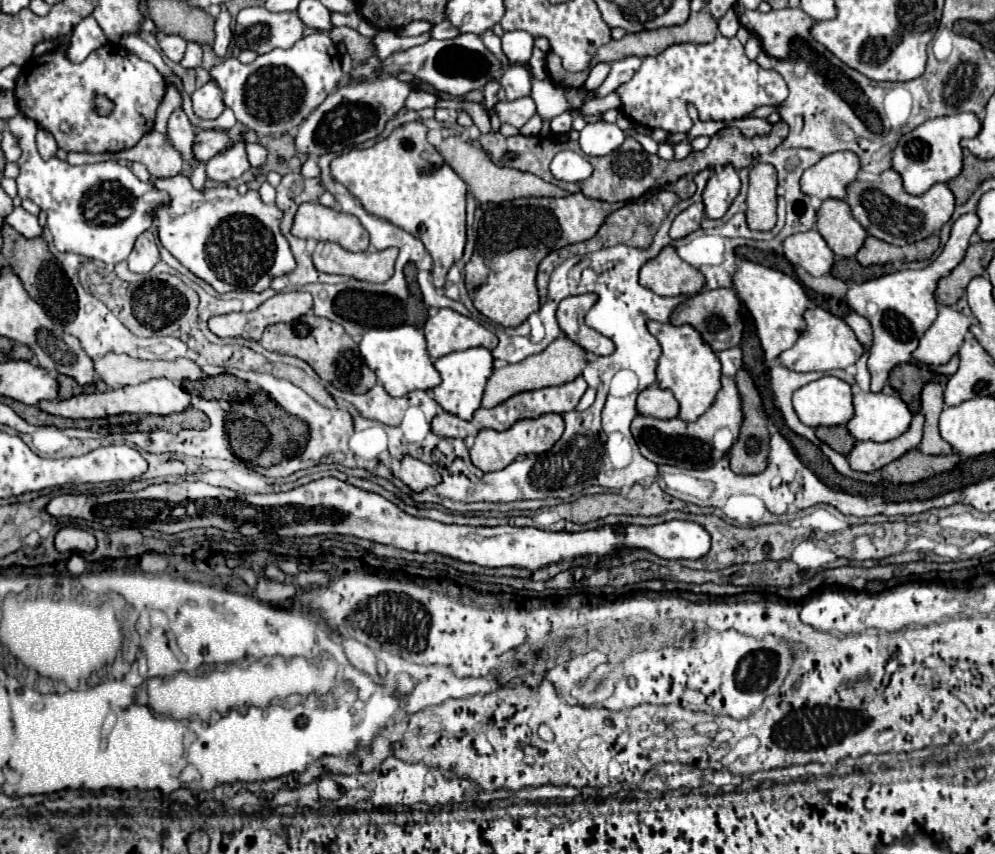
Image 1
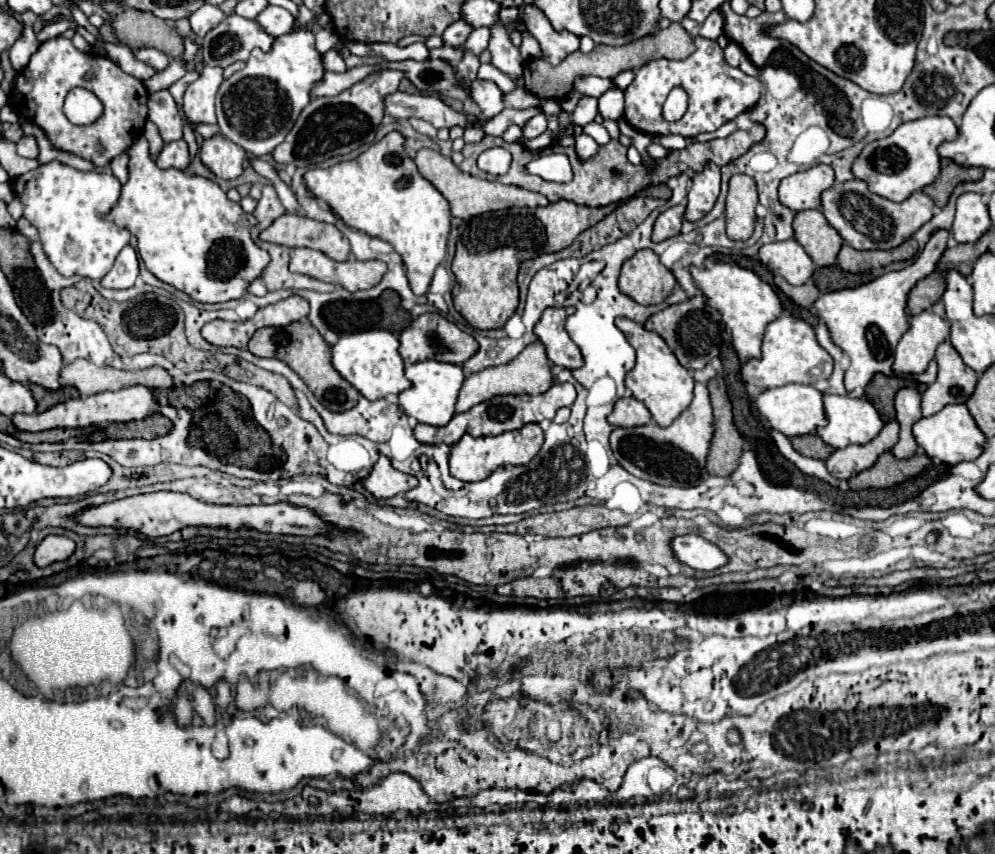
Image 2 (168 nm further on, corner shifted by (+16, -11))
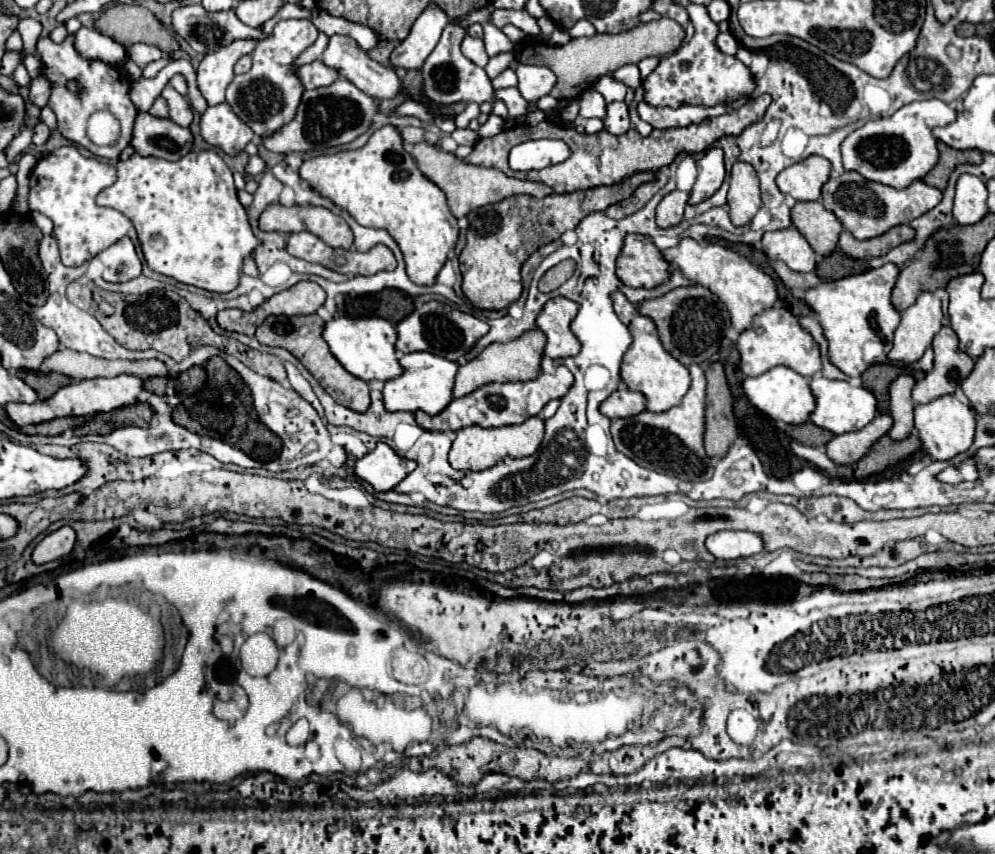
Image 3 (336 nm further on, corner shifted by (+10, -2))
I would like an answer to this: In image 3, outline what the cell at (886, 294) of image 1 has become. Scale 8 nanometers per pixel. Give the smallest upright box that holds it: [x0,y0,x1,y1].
[804,263,900,377]

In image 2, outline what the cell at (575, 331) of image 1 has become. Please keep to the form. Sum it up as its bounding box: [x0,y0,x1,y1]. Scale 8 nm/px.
[534,308,584,370]

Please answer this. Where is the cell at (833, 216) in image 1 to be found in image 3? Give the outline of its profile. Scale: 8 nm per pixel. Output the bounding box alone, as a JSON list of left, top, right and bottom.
[790,203,842,255]

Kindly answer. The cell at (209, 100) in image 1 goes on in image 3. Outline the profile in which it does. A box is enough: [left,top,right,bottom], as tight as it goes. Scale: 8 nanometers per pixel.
[196,39,258,105]

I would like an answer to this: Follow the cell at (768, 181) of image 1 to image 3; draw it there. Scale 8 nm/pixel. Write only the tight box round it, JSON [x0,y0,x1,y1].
[728,161,760,227]

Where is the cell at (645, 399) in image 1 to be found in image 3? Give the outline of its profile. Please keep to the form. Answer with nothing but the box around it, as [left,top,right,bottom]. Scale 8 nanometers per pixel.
[600,387,646,419]

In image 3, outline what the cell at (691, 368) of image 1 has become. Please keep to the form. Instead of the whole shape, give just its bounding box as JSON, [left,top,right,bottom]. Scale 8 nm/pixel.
[610,293,690,413]

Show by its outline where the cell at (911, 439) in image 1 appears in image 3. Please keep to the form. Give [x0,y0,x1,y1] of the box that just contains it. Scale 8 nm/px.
[826,413,890,465]

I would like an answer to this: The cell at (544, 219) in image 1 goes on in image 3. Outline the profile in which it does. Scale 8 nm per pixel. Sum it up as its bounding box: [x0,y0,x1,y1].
[460,179,630,309]

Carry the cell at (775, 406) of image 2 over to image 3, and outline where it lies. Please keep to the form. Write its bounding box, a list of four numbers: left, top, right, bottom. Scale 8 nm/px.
[742,367,814,425]

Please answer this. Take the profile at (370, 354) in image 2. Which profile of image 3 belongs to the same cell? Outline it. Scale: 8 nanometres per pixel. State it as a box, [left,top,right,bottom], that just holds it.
[324,317,402,379]

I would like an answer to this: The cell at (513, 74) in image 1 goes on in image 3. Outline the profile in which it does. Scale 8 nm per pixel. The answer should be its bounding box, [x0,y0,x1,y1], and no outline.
[422,19,494,105]

